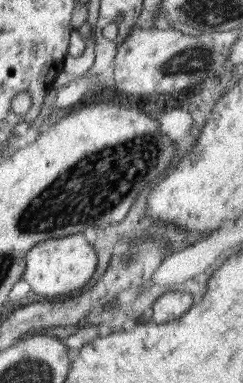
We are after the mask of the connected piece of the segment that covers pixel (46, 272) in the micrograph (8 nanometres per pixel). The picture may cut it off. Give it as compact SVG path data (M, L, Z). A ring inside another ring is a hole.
M83 233L49 239L29 250L25 260L22 278L31 286L31 294L41 296L61 296L80 292L80 289L93 278L97 268L97 254Z

